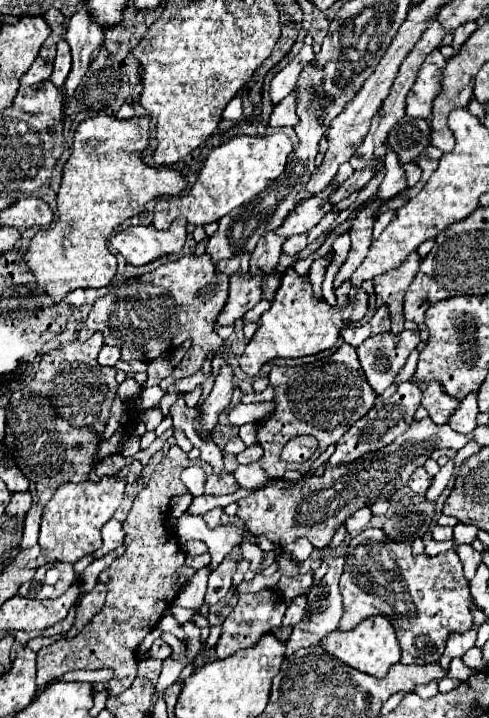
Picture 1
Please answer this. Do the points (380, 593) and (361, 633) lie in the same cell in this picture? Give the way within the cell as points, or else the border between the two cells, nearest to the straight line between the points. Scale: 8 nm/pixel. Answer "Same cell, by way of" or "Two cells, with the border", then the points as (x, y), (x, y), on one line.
Two cells, with the border (339, 628), (343, 631), (350, 630), (359, 621), (375, 615), (392, 618), (392, 624), (396, 629), (402, 651), (400, 662)

